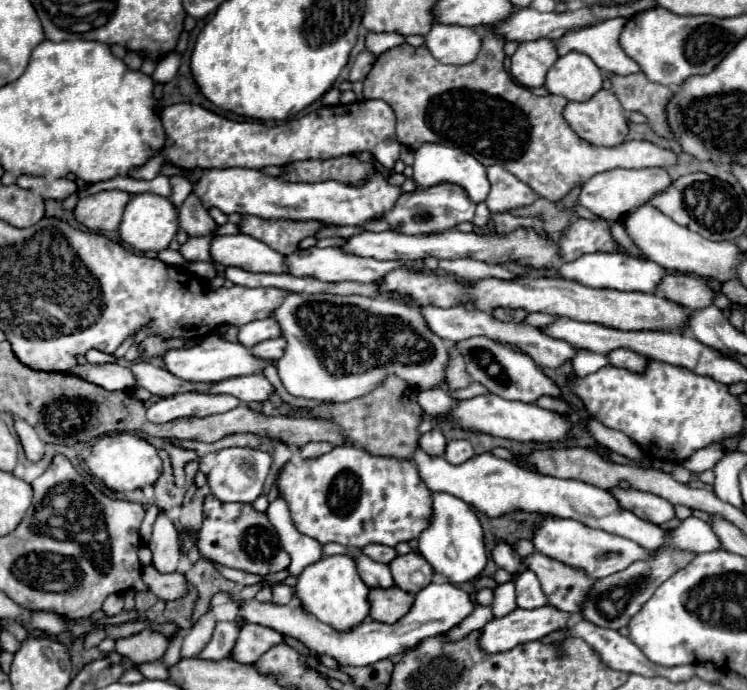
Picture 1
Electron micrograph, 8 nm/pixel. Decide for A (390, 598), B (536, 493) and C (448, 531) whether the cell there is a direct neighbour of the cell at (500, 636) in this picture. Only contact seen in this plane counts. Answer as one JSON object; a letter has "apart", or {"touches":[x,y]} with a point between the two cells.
{"A":"apart","B":"apart","C":"apart"}

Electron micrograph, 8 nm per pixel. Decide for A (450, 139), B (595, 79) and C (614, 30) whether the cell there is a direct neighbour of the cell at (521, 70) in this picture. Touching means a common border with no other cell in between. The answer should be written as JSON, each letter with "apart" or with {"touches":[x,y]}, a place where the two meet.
{"A":{"touches":[517,82]},"B":{"touches":[548,69]},"C":{"touches":[555,49]}}

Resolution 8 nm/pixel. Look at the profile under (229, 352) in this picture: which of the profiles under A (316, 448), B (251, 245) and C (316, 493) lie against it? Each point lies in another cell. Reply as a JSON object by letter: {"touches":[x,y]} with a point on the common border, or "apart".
{"A":"apart","B":"apart","C":"apart"}

